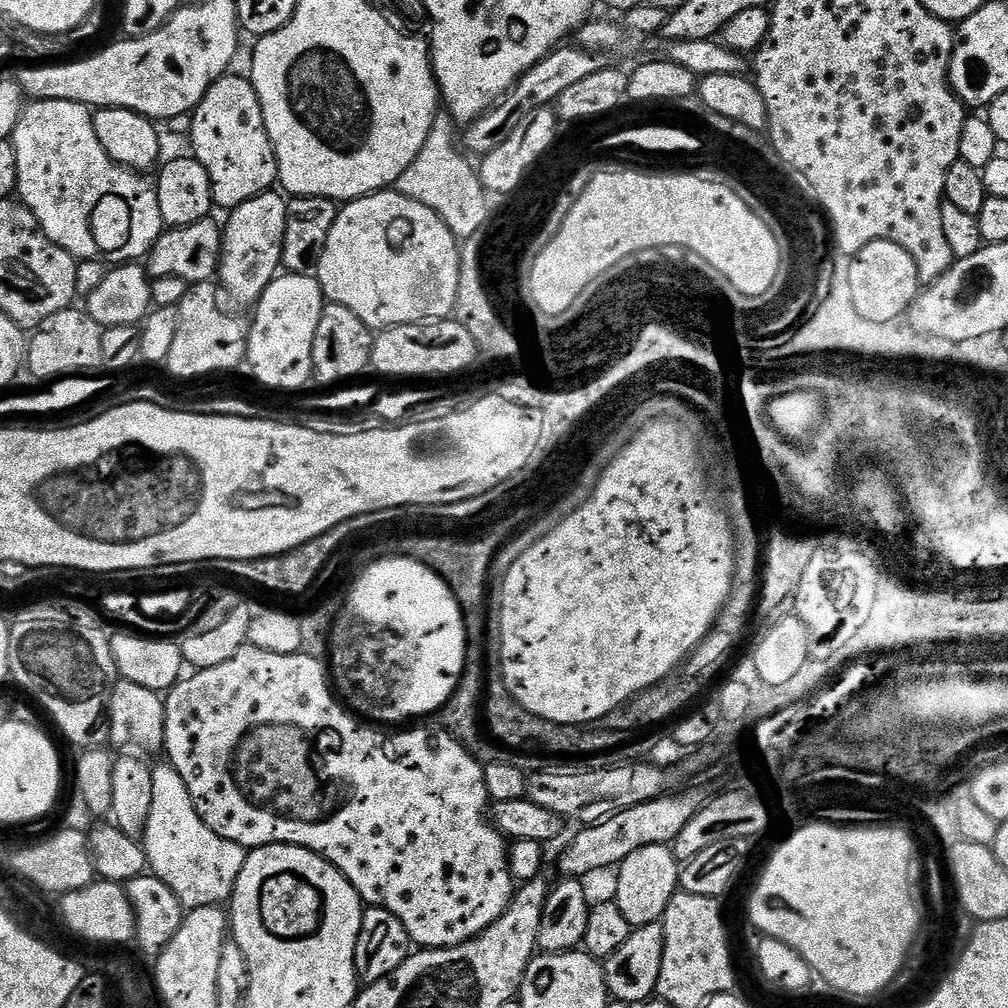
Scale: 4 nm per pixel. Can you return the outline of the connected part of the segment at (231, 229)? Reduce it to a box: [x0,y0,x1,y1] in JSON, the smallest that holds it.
[218,190,288,305]

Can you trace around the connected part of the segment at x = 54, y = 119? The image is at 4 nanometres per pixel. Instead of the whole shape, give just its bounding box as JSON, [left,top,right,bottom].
[10,100,166,266]

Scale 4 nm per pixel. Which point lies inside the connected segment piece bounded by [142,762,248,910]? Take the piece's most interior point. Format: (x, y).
(202, 869)

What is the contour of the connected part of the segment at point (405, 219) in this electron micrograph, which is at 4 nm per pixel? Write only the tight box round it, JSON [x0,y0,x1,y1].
[314,190,460,330]

